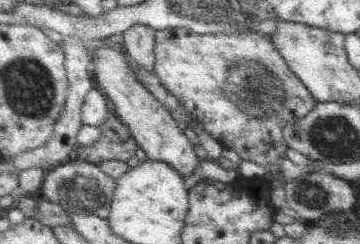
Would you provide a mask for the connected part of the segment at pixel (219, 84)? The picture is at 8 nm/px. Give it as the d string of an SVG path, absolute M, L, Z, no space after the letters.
M187 28L157 31L157 74L172 95L179 97L198 124L205 127L225 148L234 149L243 159L267 166L288 158L290 145L285 139L288 125L314 111L319 101L291 69L275 45L275 37L251 30L245 34L199 35Z

